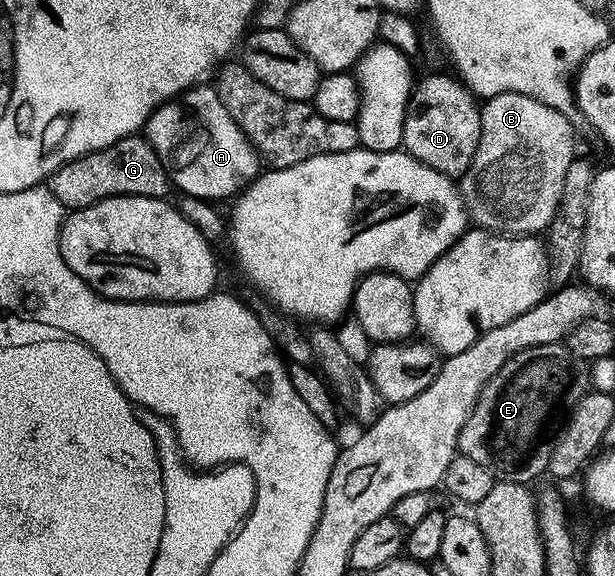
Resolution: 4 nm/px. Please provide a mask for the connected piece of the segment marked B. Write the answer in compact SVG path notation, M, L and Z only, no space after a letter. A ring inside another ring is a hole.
M501 91L497 96L489 96L483 101L480 110L482 130L480 131L478 150L474 150L474 162L470 162L470 166L458 180L460 197L464 200L464 208L468 211L468 219L477 229L499 233L502 236L535 236L548 229L554 214L558 210L558 198L562 198L562 182L566 178L566 170L570 170L570 162L577 155L576 132L572 129L572 124L568 119L569 117L565 113L559 112L557 108L551 108L543 99L536 96L527 96L524 92Z

